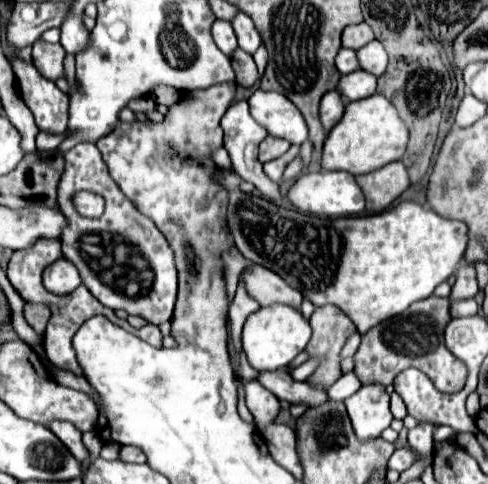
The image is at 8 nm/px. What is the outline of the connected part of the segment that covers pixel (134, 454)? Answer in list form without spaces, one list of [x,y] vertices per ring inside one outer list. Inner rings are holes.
[[[121,446],[119,450],[119,460],[123,462],[133,462],[133,464],[143,464],[145,462],[145,456],[139,448],[135,446]]]

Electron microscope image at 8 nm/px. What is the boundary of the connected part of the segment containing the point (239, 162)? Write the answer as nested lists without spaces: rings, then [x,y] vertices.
[[[241,100],[241,102],[235,102],[227,112],[225,116],[221,118],[221,128],[225,130],[225,150],[229,152],[231,156],[231,162],[233,162],[233,170],[245,180],[245,182],[251,182],[255,184],[255,188],[269,200],[275,200],[275,198],[281,198],[281,192],[279,192],[279,184],[269,180],[261,168],[261,162],[257,160],[257,148],[261,144],[261,140],[267,138],[267,130],[261,128],[253,116],[249,114],[249,104],[247,100]]]

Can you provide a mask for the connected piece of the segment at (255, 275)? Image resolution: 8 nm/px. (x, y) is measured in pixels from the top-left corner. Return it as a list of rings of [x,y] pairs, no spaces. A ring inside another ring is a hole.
[[[251,264],[243,274],[243,282],[247,286],[247,292],[261,306],[287,304],[291,308],[299,308],[303,302],[303,296],[295,288],[289,288],[289,284],[281,276],[263,266]]]

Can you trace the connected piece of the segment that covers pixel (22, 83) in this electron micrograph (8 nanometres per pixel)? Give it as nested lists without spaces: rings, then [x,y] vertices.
[[[13,56],[9,60],[19,82],[21,98],[33,112],[39,130],[49,134],[63,134],[69,120],[69,96],[63,94],[55,82],[43,78],[37,68],[33,68],[33,64]]]

